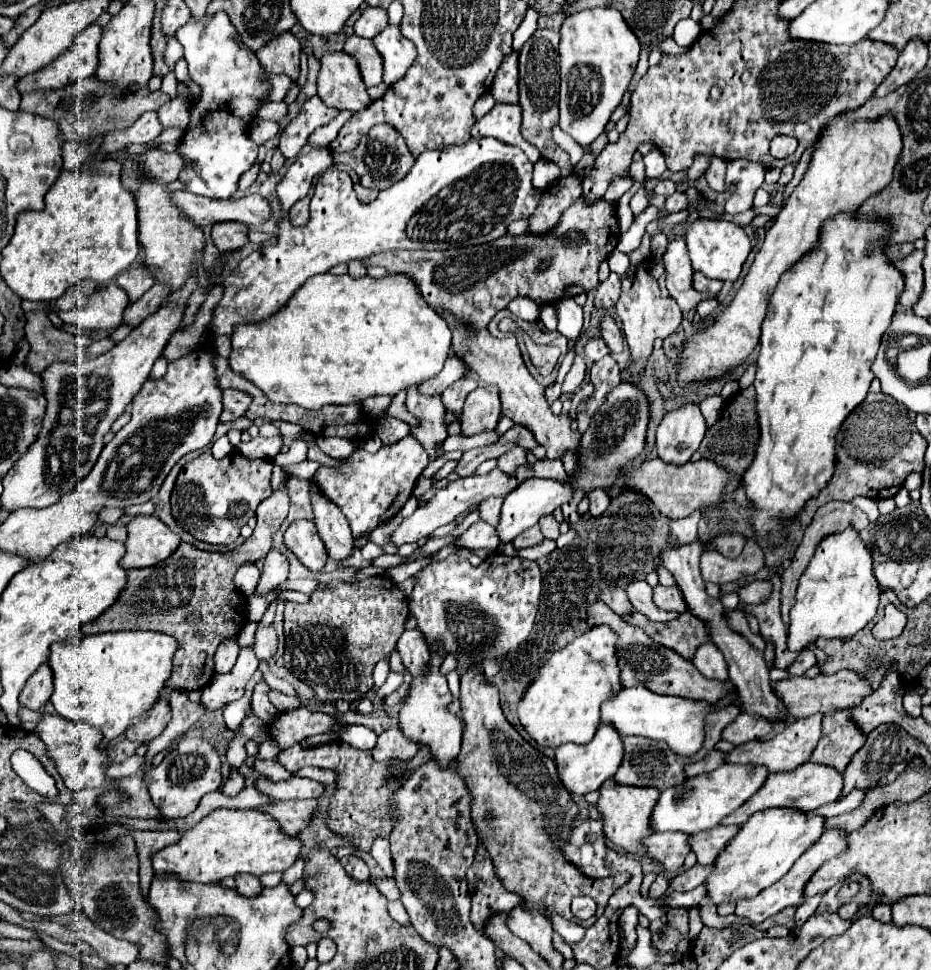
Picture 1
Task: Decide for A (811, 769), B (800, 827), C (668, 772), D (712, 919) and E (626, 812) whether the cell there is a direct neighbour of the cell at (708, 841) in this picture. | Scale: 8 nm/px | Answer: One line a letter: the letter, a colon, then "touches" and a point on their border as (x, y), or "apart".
A: touches (731, 824)
B: touches (726, 846)
C: apart
D: apart
E: apart

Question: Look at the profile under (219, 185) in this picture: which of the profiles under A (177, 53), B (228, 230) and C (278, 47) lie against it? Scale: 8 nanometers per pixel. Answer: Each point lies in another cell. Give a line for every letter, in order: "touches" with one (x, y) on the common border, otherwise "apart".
A: touches (180, 44)
B: apart
C: touches (260, 64)

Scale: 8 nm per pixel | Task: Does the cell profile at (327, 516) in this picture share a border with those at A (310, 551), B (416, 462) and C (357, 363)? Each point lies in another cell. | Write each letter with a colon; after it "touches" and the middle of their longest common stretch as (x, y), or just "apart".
A: touches (320, 538)
B: touches (336, 505)
C: apart

